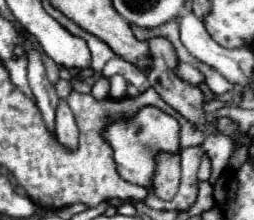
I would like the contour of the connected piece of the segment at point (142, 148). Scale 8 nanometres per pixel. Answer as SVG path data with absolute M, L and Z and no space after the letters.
M148 106L148 108L142 108L134 118L116 120L114 124L110 124L104 132L104 138L114 148L118 174L128 182L150 186L152 174L154 174L154 154L160 148L166 148L166 150L178 148L178 120L172 118L170 114L164 114L158 108Z

